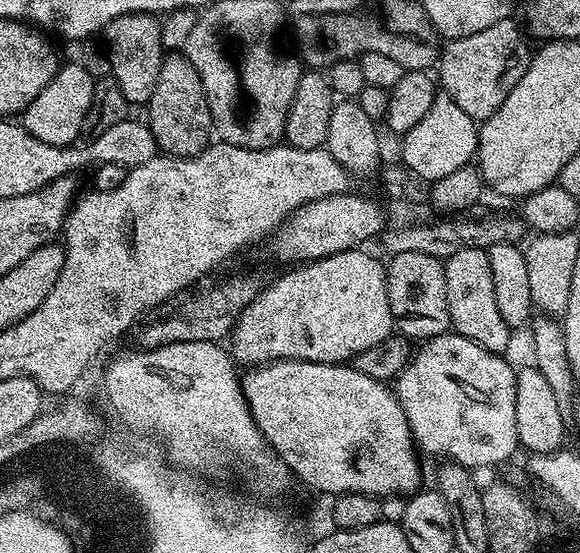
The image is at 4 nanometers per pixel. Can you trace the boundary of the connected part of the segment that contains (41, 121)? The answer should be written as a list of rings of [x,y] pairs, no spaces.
[[[75,61],[68,65],[60,66],[53,81],[37,93],[34,101],[22,112],[21,123],[27,128],[33,137],[45,141],[49,145],[58,147],[70,147],[80,138],[85,113],[89,113],[89,101],[93,101],[93,89],[95,88],[96,76],[86,70],[82,62]]]

